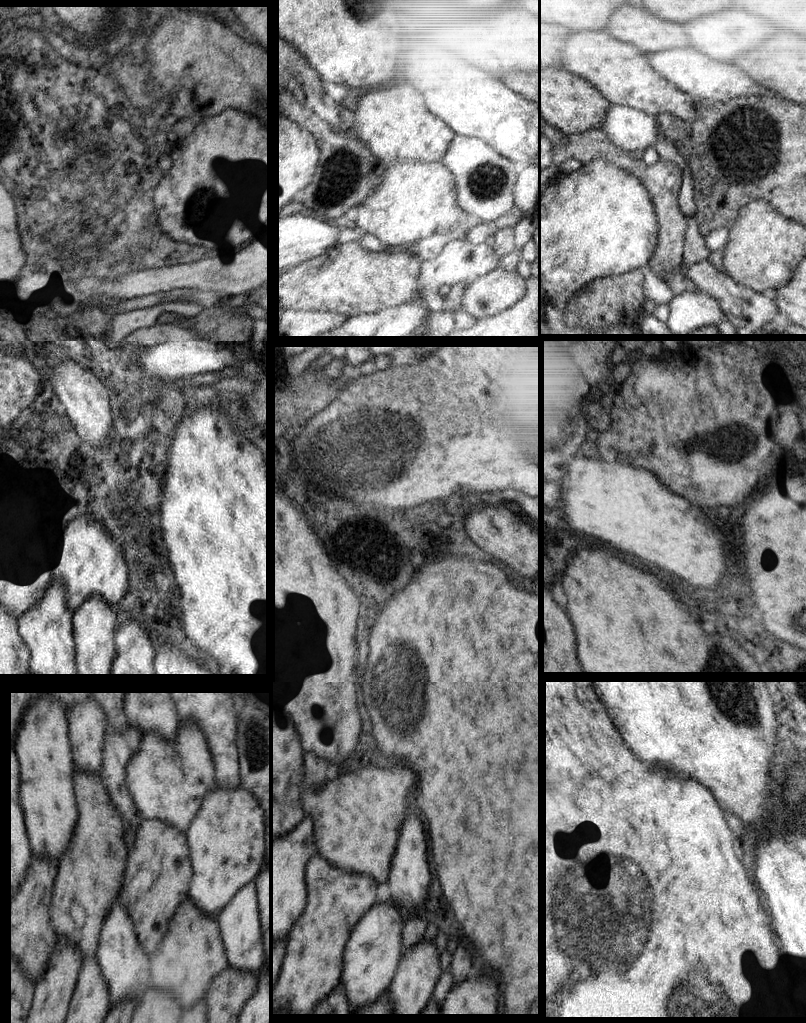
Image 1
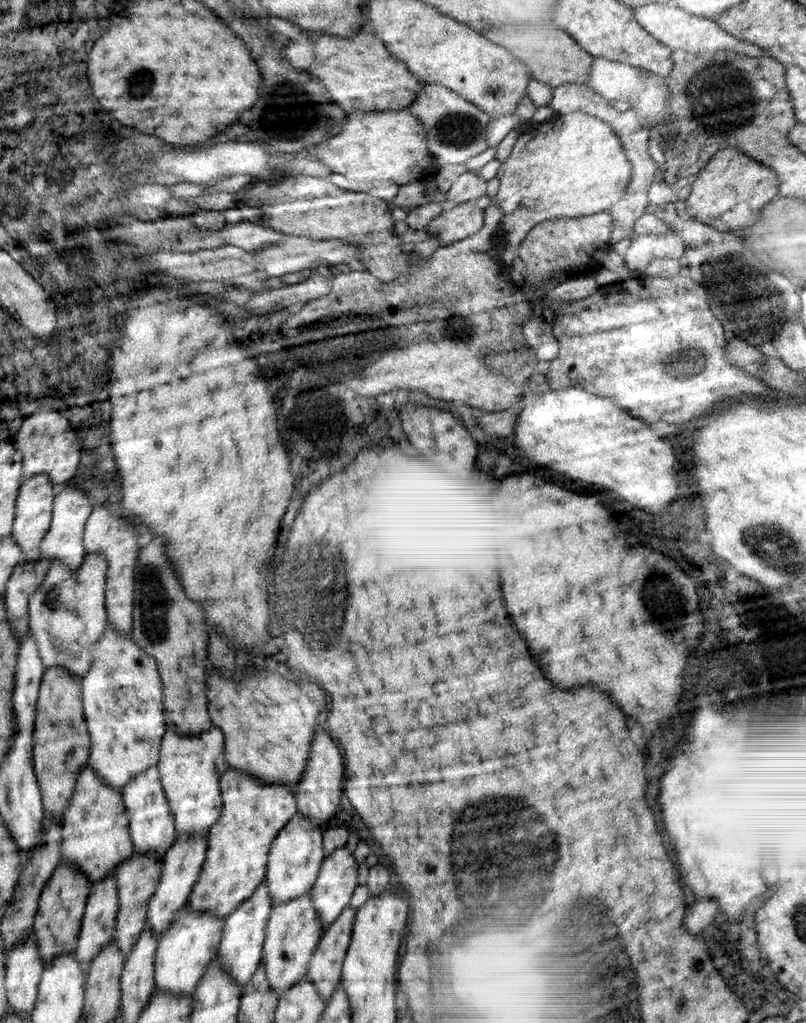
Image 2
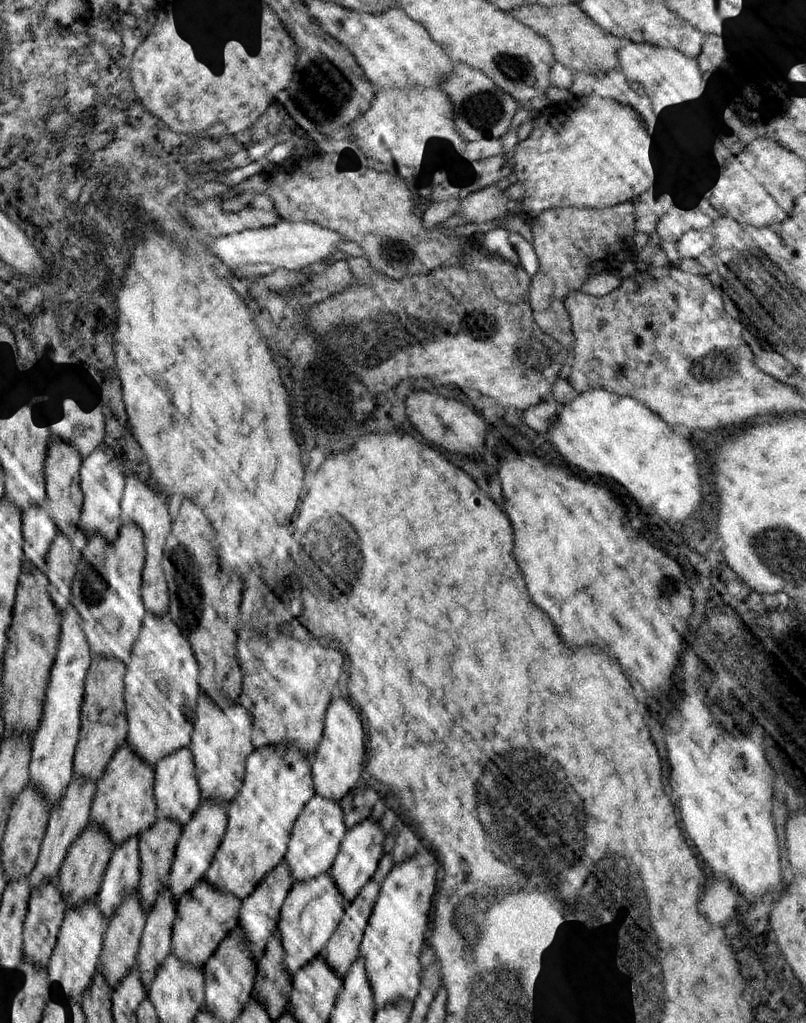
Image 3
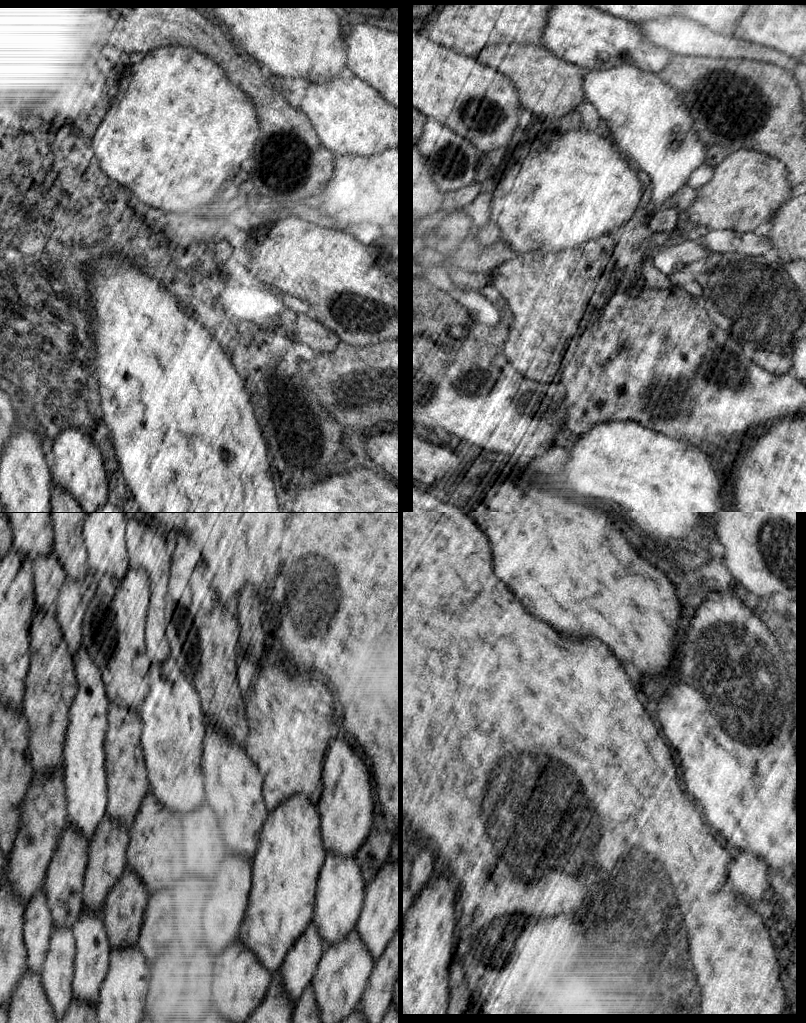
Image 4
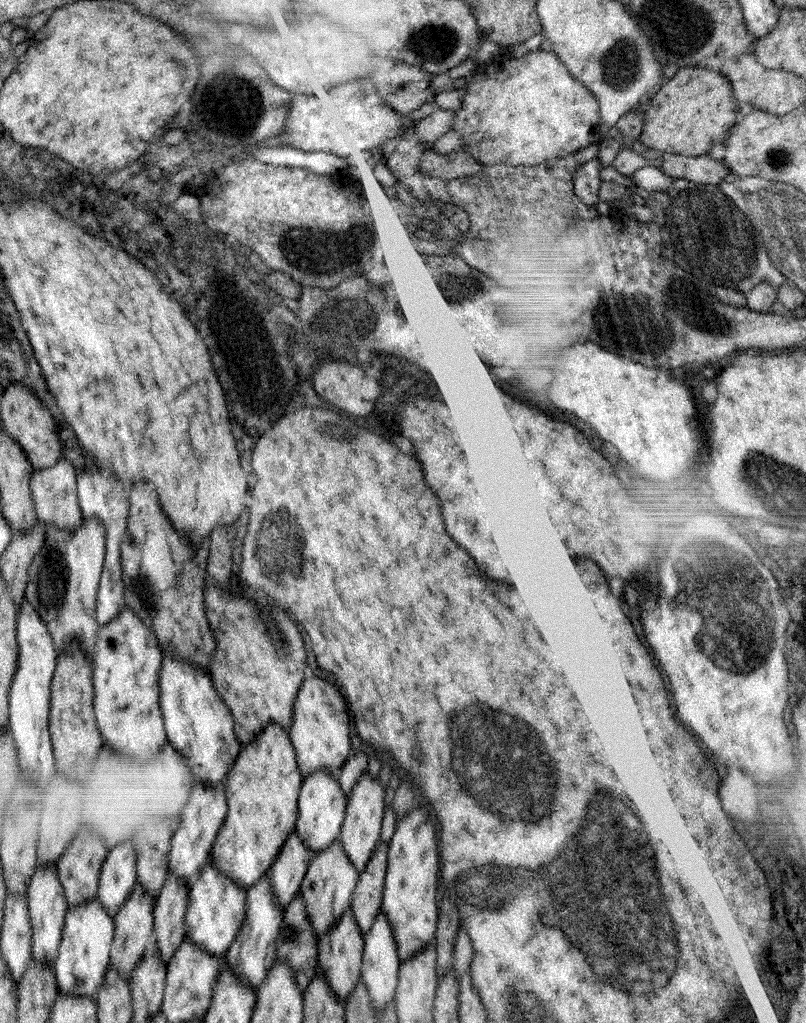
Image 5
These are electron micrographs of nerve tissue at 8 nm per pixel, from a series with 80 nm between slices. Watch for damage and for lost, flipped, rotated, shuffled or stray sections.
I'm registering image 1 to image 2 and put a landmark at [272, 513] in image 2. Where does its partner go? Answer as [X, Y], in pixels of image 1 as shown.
[345, 626]

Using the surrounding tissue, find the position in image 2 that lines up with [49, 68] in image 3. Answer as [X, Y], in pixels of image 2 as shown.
[4, 65]

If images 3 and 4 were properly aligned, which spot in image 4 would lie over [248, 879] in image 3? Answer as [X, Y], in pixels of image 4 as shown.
[275, 957]

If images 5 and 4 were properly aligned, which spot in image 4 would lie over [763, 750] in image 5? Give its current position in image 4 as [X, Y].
[774, 820]

